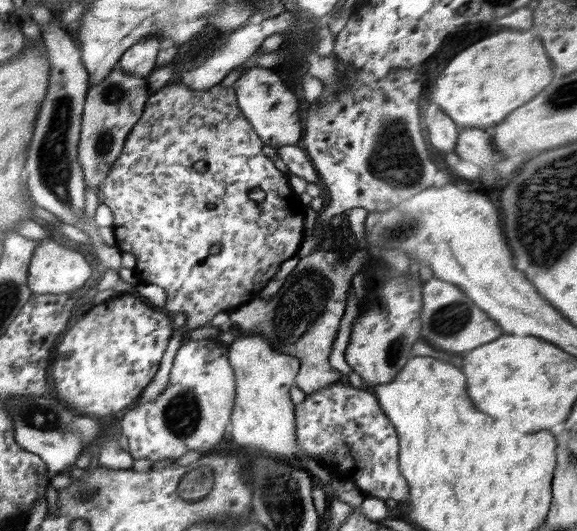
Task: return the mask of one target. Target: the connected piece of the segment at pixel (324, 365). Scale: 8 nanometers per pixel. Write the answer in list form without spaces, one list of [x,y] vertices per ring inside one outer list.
[[[315,250],[300,257],[281,289],[269,301],[256,298],[229,312],[227,327],[239,325],[249,331],[248,334],[259,335],[268,341],[273,351],[299,359],[300,370],[294,385],[306,395],[313,395],[341,377],[342,373],[331,367],[329,355],[345,313],[354,273],[351,260],[343,261],[335,252]]]

